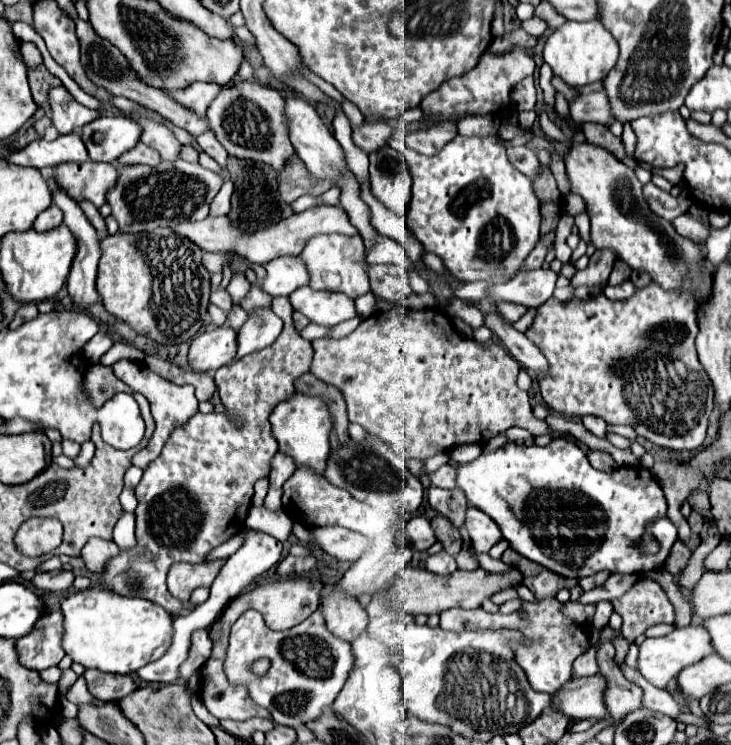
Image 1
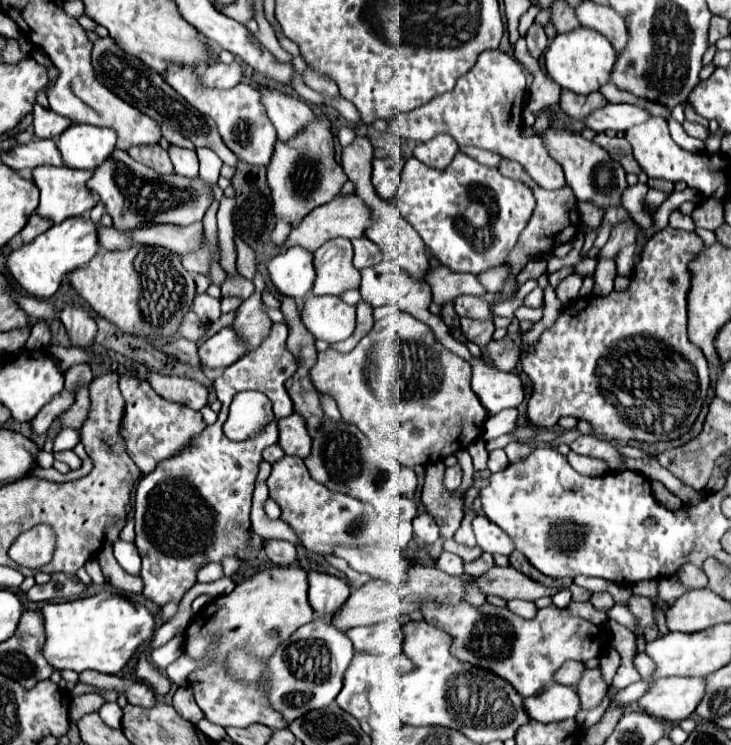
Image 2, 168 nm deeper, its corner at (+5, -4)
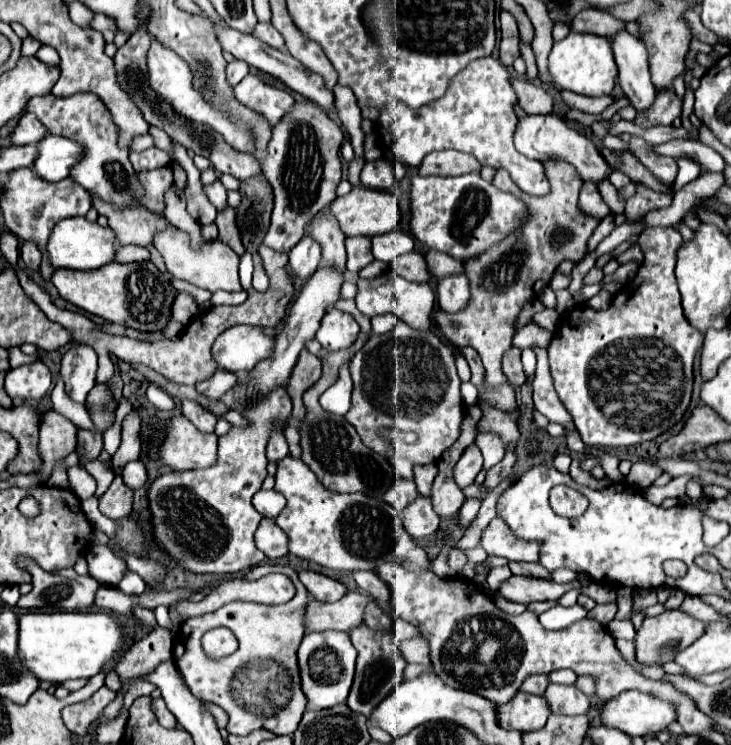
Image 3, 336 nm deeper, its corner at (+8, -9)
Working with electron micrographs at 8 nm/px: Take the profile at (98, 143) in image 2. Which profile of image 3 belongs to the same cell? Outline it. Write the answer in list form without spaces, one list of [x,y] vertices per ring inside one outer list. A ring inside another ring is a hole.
[[[49,134],[39,142],[39,156],[33,164],[33,170],[43,180],[57,182],[67,178],[79,160],[83,160],[83,144]]]

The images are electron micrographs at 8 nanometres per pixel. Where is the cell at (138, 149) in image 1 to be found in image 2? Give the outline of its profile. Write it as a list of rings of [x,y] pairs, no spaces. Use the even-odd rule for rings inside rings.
[[[140,145],[128,149],[128,155],[138,163],[154,169],[160,175],[174,175],[174,165],[160,145]]]

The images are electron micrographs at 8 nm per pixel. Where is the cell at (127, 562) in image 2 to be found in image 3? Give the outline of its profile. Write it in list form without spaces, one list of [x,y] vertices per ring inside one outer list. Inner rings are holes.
[[[127,570],[117,588],[121,592],[125,592],[125,594],[143,594],[145,592],[145,582],[143,582],[143,578],[137,572]]]

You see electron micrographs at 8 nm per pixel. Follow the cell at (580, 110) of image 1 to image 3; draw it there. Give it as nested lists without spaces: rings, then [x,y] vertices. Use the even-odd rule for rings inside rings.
[[[659,92],[655,98],[655,104],[647,112],[637,112],[635,120],[631,120],[637,126],[653,128],[653,126],[667,126],[681,114],[681,100],[675,96],[675,92]]]

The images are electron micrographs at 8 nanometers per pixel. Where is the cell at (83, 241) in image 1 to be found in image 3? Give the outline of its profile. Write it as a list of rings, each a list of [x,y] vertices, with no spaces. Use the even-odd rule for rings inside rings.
[[[89,344],[71,346],[61,360],[61,374],[71,400],[85,404],[89,390],[95,386],[97,354]]]

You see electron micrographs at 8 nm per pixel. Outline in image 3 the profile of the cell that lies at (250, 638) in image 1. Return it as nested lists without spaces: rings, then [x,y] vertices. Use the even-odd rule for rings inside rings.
[[[307,632],[299,646],[297,658],[299,658],[301,688],[307,698],[309,710],[333,708],[335,704],[345,702],[353,682],[355,658],[357,658],[357,650],[351,644],[347,632]]]

